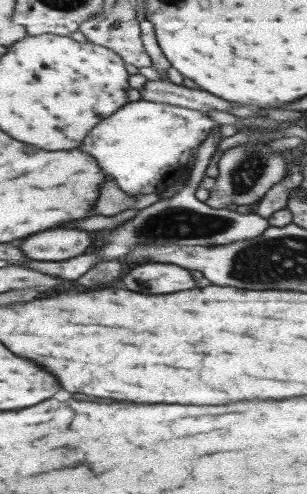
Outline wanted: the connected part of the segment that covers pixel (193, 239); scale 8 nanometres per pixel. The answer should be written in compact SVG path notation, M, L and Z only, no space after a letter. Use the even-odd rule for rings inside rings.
M214 126L208 135L200 142L194 154L193 168L189 173L189 180L182 189L179 189L172 197L158 199L153 204L139 209L137 216L129 218L121 226L113 228L107 234L107 242L99 250L99 258L103 260L121 260L129 250L135 246L167 246L177 244L179 246L217 246L219 244L231 244L235 240L245 240L261 234L268 227L268 220L261 218L257 213L239 214L227 209L209 208L205 203L195 198L197 184L204 177L204 171L209 164L211 155L216 151L220 141L220 126Z

